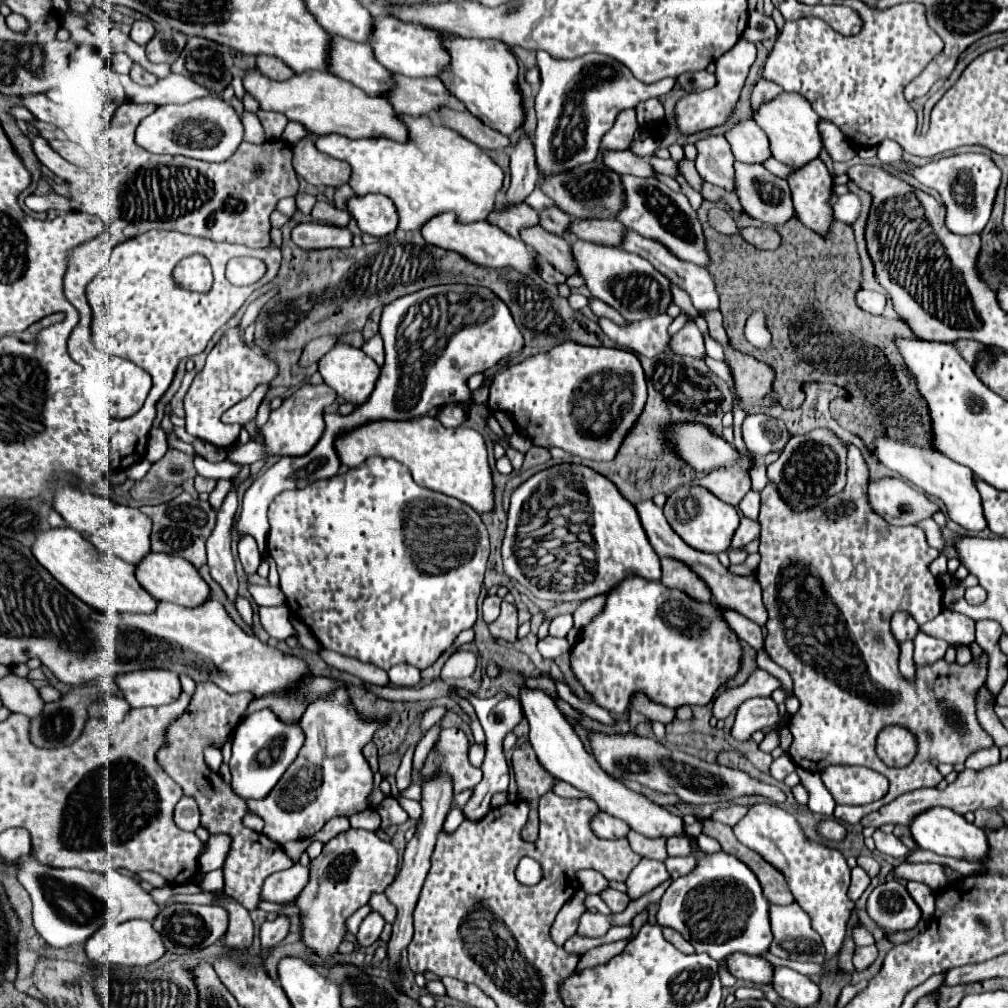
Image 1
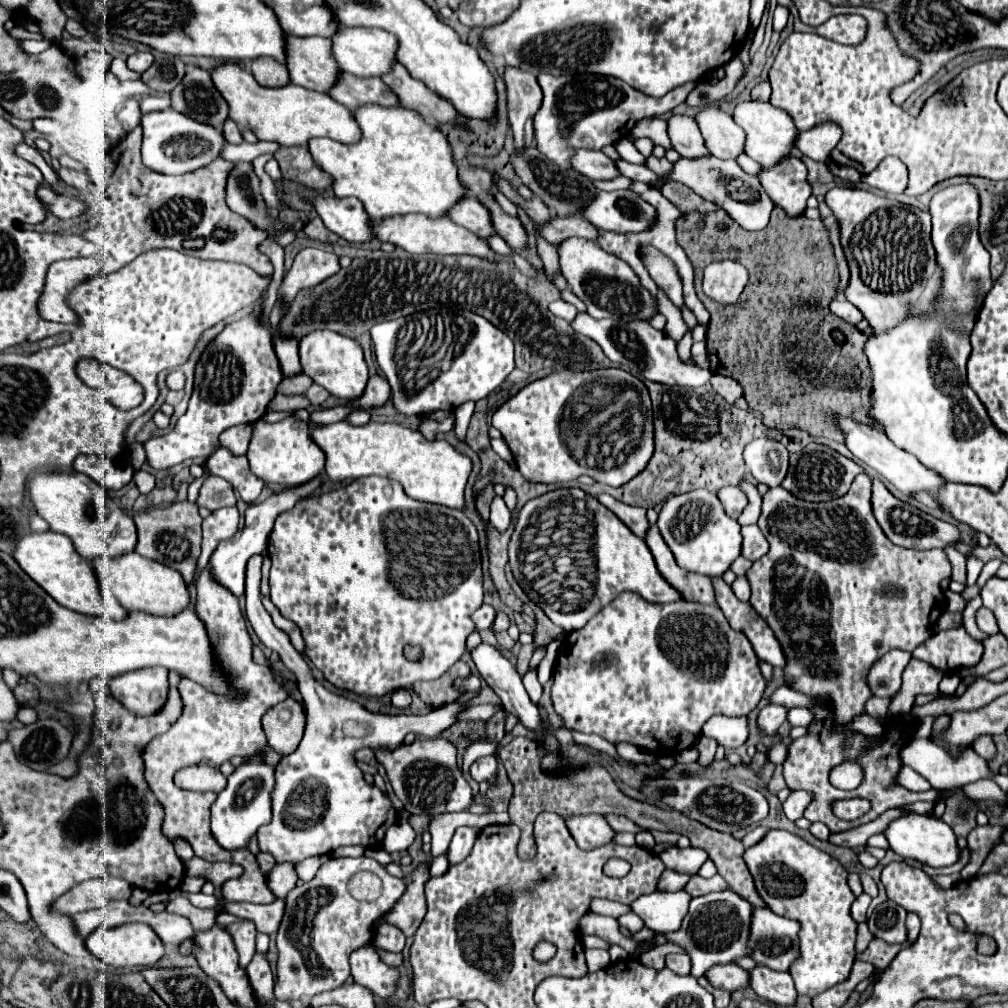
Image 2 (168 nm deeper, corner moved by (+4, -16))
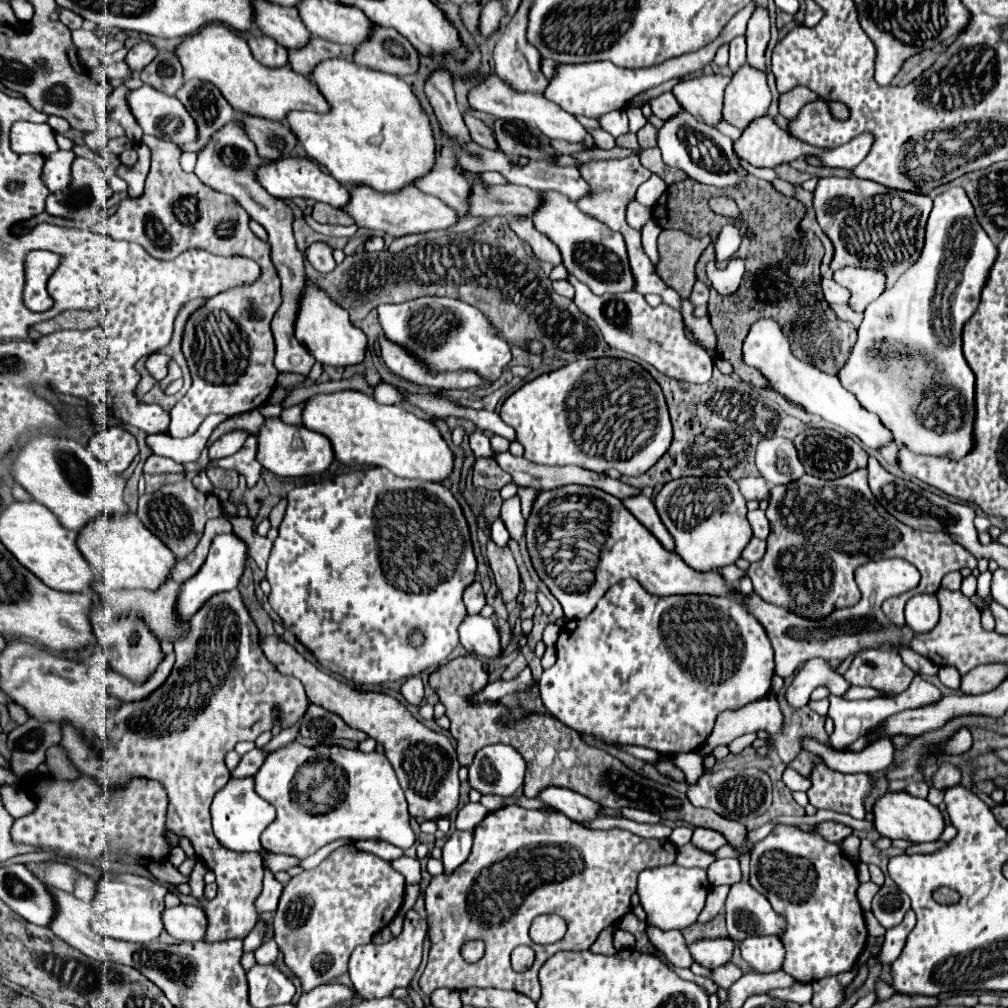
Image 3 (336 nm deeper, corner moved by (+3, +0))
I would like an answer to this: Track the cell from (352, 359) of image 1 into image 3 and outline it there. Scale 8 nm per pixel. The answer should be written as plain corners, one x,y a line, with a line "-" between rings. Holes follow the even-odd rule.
305,284
303,296
299,300
299,312
295,318
295,338
313,354
321,364
349,366
359,364
365,358
367,338
365,334
349,322
347,310
343,310
335,300
331,300
325,290
315,284

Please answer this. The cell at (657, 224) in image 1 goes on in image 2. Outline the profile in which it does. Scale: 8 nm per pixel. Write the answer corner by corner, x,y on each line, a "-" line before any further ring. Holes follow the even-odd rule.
632,190
598,192
584,216
600,230
630,234
644,232
656,222
656,208

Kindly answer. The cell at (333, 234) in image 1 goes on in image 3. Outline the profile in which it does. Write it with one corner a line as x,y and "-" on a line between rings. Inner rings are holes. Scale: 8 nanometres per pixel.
315,242
307,248
307,258
309,262
319,270
319,272
331,272
335,268
335,260
333,260
333,248
323,244
323,242

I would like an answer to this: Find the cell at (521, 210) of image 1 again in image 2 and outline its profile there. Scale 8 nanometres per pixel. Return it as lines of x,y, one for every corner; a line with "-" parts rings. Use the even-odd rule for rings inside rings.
466,196
460,204
456,204
456,208
452,208
452,212
448,212
448,216
452,222
472,230
480,238
496,236
496,228
494,228
490,210
474,196

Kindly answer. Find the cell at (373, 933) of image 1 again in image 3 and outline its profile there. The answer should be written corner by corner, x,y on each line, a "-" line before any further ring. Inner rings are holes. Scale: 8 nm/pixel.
409,910
404,918
403,932
399,938
391,938
384,944
365,944
353,950
349,958
349,976
355,992
363,1000
375,1000
391,996
395,988
407,988
421,964
423,940
427,936
427,922
415,912

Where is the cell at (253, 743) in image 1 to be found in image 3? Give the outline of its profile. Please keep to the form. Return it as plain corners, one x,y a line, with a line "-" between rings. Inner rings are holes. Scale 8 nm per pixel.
243,778
243,780
229,780
227,786
221,792
217,792
217,798
213,798
211,804
211,816
213,816
213,832
221,846
233,852
259,854
261,852
259,836
275,818
275,808
253,792
253,778

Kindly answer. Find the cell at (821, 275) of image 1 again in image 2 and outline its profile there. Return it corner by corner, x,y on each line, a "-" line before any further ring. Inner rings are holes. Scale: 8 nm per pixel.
776,206
770,224
764,230
748,232
740,228
724,210
708,214
704,228
698,228
698,214
692,212
676,220
676,238
694,266
696,292
712,312
716,310
716,304
710,304
712,300
702,292
702,270
712,260
724,260
726,250
732,250
734,260
740,262
750,274
740,300
734,304
734,316
710,316
706,340
708,352
716,352
716,358
722,364
722,374
728,374
742,384
748,406
762,414
762,420
768,428
802,428
812,436
826,436
830,440
840,440
842,444
844,436
834,426
834,418
852,418
874,430
884,430
876,420
870,418
872,372
864,354
868,336
856,328
854,334
844,334
842,344
832,338
834,330
844,330
844,322
830,312
830,302
836,296
840,274
834,260
834,248
828,240
828,230
822,220
810,220
806,216
788,218
784,210

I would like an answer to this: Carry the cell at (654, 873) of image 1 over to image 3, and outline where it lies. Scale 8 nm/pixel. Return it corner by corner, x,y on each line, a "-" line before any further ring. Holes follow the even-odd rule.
685,844
683,848
677,850
677,860
675,860
675,864
679,864
679,866
697,866
697,868
707,870
713,860
717,860
715,854
705,852
705,850
699,850
699,848
693,846
693,844

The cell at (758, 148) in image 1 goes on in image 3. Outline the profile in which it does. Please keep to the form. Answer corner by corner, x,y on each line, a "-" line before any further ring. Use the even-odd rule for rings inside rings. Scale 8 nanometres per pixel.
701,74
695,78
685,78
679,84
673,86
673,96
685,108
691,112
697,120
715,126
721,116
721,104
723,104
723,90
729,82
729,76
717,76
717,74

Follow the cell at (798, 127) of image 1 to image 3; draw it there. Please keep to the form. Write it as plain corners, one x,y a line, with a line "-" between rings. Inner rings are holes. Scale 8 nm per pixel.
743,64
729,80
723,96
723,118
739,130
757,116
765,116
771,104
767,76
749,64

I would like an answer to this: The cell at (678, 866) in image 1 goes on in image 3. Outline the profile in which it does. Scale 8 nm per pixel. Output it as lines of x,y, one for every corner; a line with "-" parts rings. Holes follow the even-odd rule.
715,860
709,870
707,870
709,882
713,886
721,886
721,884
735,884
741,880
741,868
739,868
739,860

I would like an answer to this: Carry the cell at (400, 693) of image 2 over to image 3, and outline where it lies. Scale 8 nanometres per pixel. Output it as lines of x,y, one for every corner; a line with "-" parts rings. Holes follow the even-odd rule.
409,678
403,686
401,686
401,694
405,696
405,700
413,706
419,706
423,700
423,682
421,678

